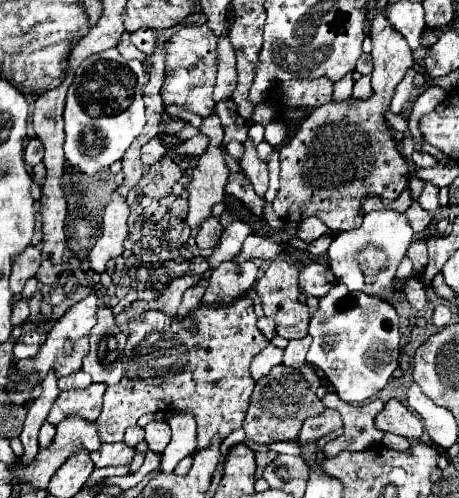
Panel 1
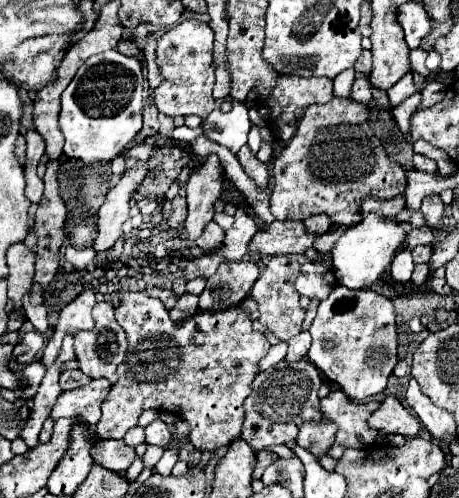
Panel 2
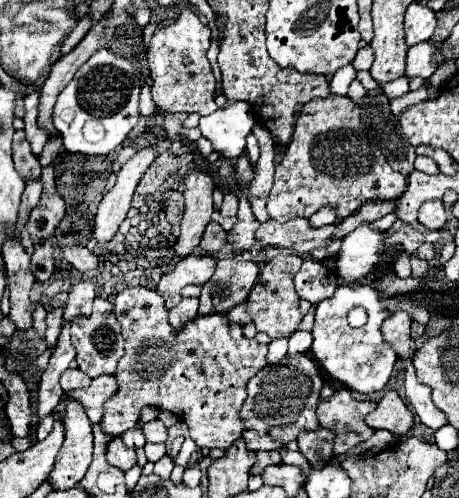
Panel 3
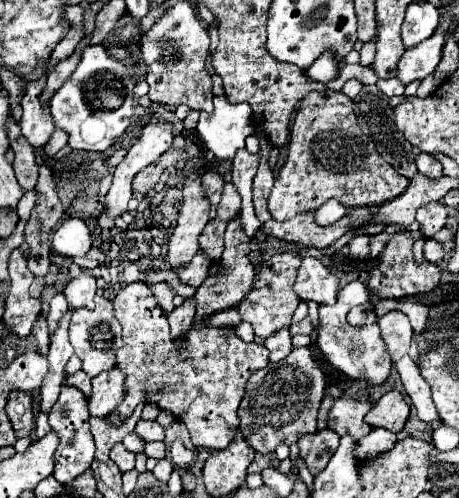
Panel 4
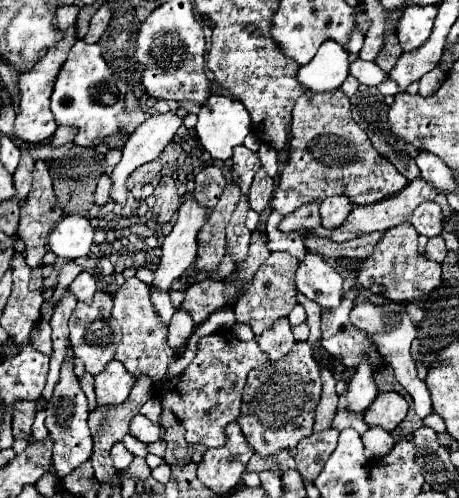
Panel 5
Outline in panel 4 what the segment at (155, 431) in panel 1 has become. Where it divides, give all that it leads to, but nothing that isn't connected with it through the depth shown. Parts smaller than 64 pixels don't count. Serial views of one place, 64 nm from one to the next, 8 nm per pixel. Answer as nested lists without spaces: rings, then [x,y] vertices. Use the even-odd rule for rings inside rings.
[[[138,420],[134,432],[136,432],[144,442],[158,442],[158,440],[164,440],[164,428],[162,428],[158,422]]]

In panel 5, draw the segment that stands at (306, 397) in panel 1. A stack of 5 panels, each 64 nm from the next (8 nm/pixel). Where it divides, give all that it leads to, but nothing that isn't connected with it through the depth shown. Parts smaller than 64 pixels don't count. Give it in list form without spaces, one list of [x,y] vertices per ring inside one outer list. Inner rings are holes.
[[[296,342],[286,356],[276,362],[268,360],[268,364],[248,374],[238,424],[254,454],[266,458],[280,448],[292,450],[302,438],[312,434],[314,408],[320,398],[320,368],[310,352],[306,342]]]

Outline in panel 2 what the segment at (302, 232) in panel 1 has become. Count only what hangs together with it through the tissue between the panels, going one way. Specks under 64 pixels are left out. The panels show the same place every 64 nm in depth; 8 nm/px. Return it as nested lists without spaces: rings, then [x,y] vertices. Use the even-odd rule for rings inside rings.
[[[310,216],[304,220],[304,226],[312,234],[324,234],[328,228],[332,228],[332,220],[328,220],[328,216]]]

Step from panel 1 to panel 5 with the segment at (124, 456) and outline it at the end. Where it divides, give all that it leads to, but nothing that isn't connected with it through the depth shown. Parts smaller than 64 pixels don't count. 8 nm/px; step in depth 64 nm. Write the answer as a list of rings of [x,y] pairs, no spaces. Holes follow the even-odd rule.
[[[118,442],[116,446],[112,446],[112,462],[114,462],[116,470],[124,470],[124,468],[128,468],[130,462],[132,462],[132,458],[134,458],[134,456],[124,448],[122,442]]]

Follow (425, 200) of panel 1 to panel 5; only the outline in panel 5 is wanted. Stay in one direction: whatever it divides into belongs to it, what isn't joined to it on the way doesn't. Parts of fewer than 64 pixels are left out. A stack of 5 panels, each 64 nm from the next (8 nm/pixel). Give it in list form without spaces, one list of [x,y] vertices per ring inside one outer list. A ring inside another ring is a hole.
[[[424,202],[420,208],[416,208],[412,216],[412,224],[418,234],[424,236],[436,236],[442,232],[442,210],[436,202]]]

